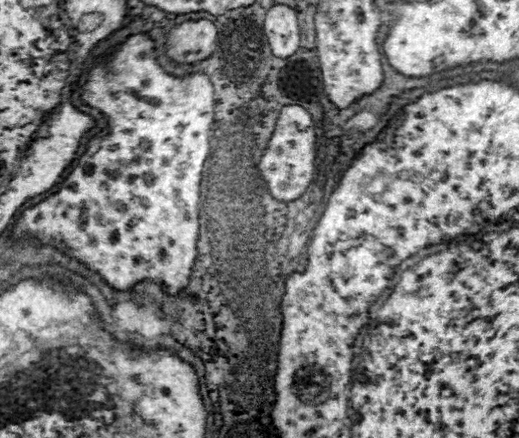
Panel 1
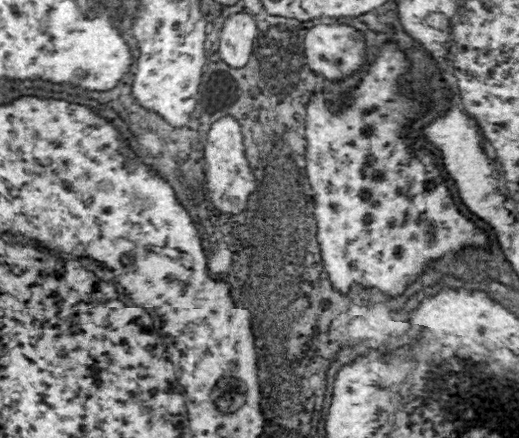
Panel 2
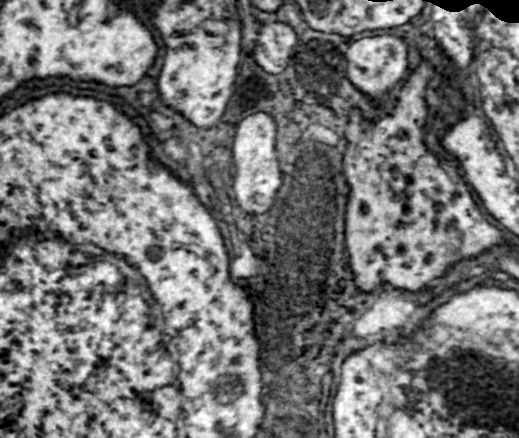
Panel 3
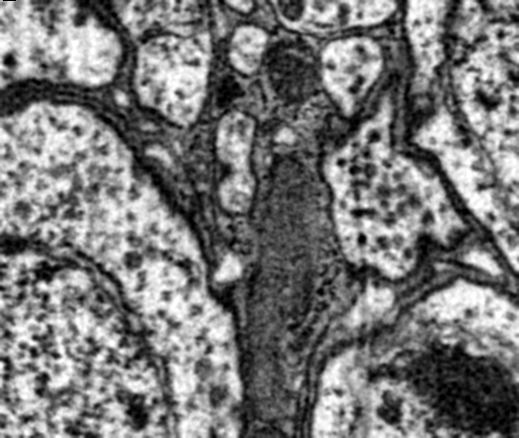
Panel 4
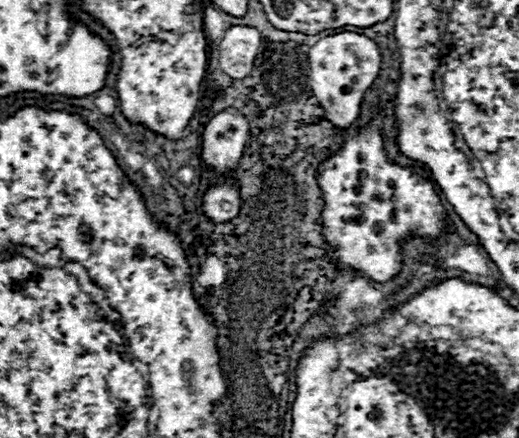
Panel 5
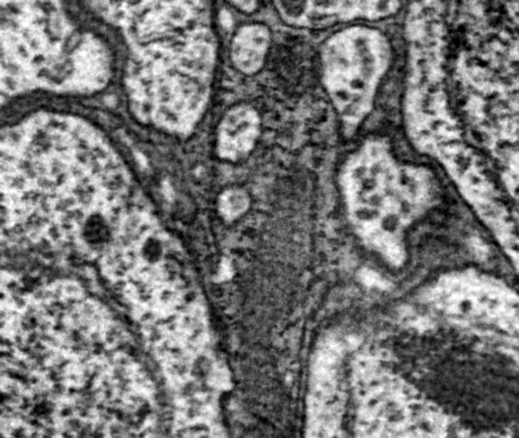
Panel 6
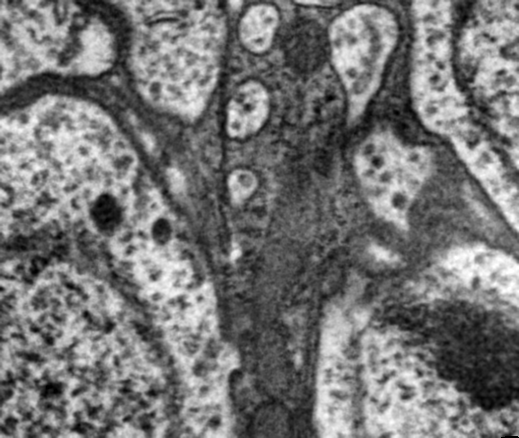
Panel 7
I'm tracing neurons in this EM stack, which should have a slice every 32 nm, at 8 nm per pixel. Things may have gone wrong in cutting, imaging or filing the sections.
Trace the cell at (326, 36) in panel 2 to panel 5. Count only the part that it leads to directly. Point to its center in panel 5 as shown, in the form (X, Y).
(343, 66)

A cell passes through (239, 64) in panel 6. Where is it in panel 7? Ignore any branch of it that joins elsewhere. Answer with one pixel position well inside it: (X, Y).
(259, 29)

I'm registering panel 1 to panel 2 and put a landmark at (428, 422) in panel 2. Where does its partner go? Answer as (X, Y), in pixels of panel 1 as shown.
(101, 408)

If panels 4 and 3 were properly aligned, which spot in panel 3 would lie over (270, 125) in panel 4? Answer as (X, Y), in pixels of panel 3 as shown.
(296, 122)

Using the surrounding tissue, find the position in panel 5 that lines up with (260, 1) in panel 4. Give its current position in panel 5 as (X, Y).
(252, 1)

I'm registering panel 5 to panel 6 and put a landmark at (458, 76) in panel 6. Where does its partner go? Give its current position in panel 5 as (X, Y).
(447, 82)

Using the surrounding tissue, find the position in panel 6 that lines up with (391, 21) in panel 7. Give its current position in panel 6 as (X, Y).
(383, 44)

